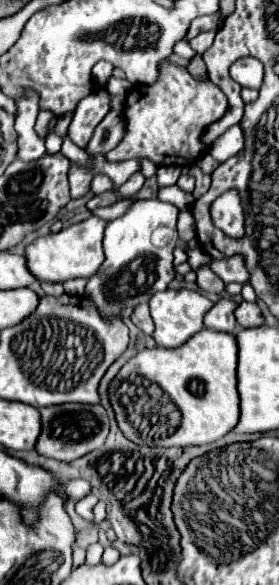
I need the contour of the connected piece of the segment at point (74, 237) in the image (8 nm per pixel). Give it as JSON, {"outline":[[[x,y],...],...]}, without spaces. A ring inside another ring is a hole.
{"outline":[[[91,216],[79,224],[71,224],[57,234],[47,234],[33,240],[25,248],[27,270],[39,282],[65,282],[71,278],[91,278],[103,262],[103,232],[107,222],[103,218]]]}

